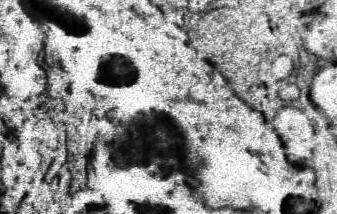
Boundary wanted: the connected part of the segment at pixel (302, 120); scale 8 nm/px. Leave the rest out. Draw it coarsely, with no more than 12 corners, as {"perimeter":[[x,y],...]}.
{"perimeter":[[281,107],[265,123],[281,137],[289,161],[313,153],[313,125],[295,107]]}

